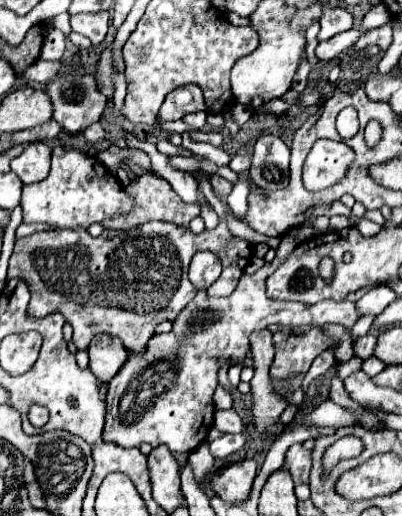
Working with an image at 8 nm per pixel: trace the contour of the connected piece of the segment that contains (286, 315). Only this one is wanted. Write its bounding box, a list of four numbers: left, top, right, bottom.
[103,236,361,454]

